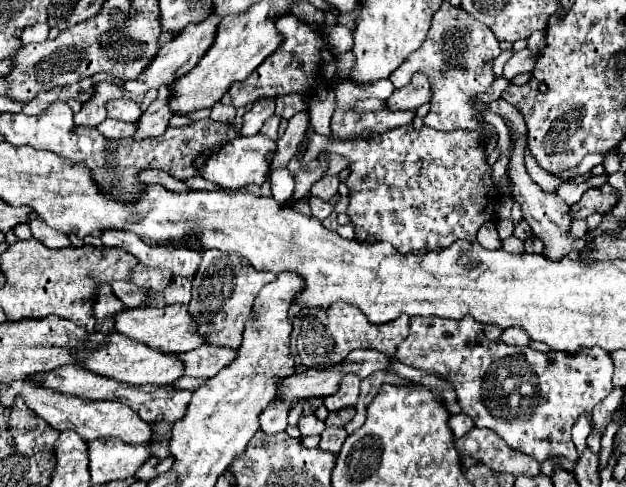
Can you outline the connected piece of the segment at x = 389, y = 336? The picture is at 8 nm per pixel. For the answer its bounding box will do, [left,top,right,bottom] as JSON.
[296,303,410,369]

